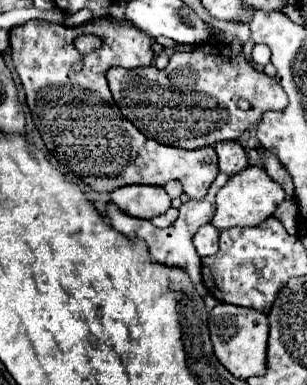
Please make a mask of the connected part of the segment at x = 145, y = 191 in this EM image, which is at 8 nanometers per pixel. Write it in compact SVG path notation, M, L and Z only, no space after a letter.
M123 186L111 192L111 200L121 212L145 220L161 216L171 208L169 194L157 186Z

